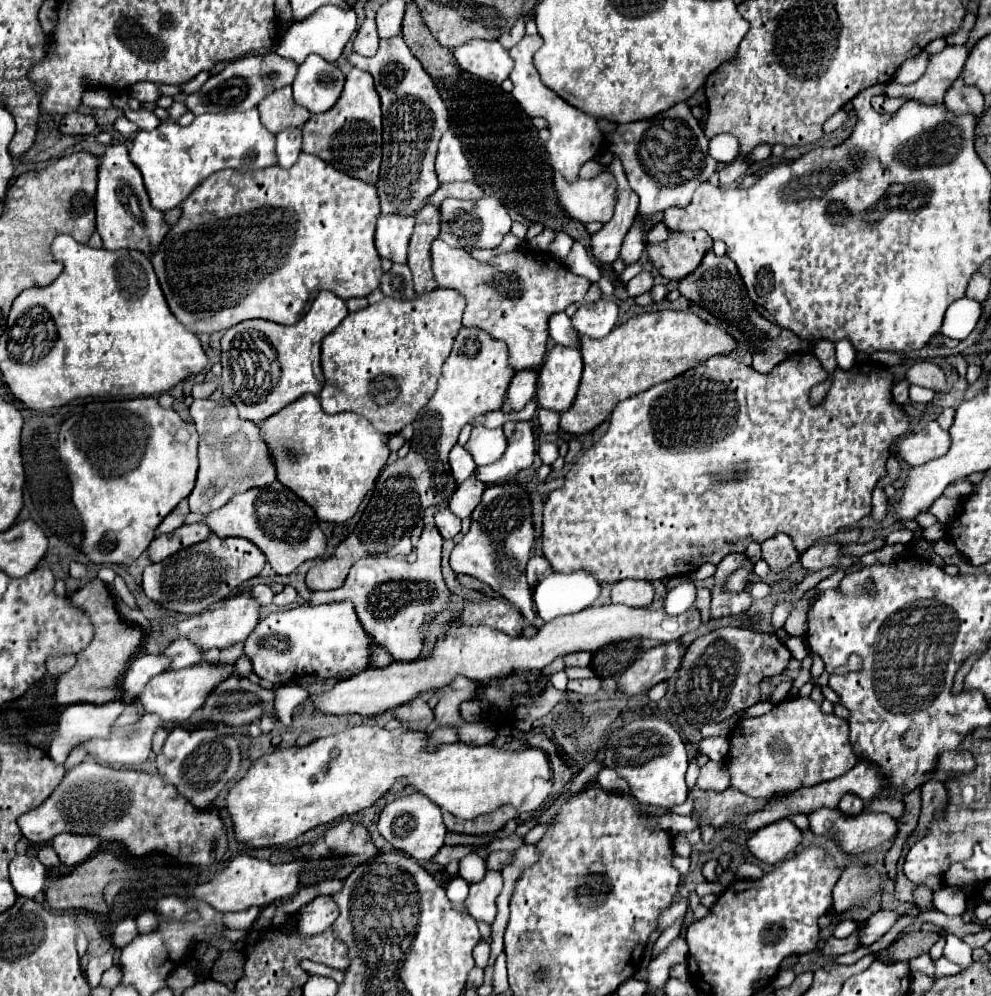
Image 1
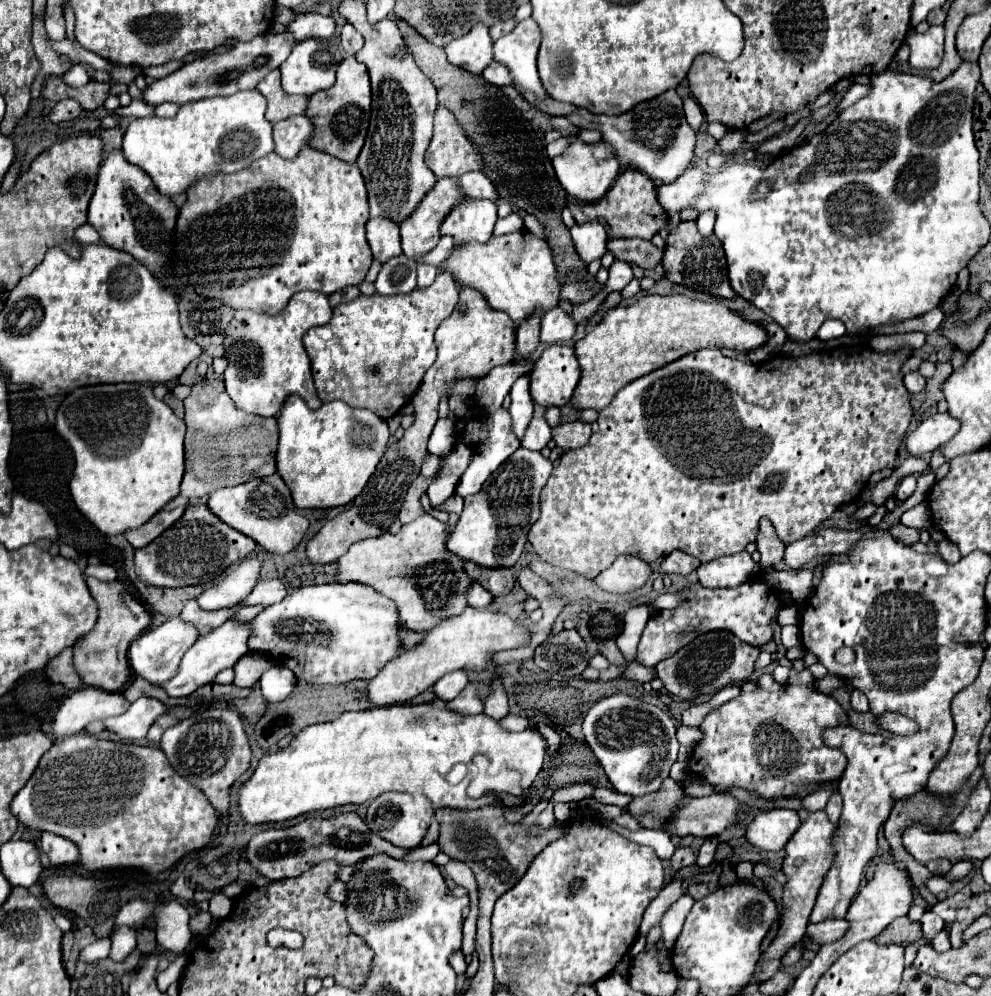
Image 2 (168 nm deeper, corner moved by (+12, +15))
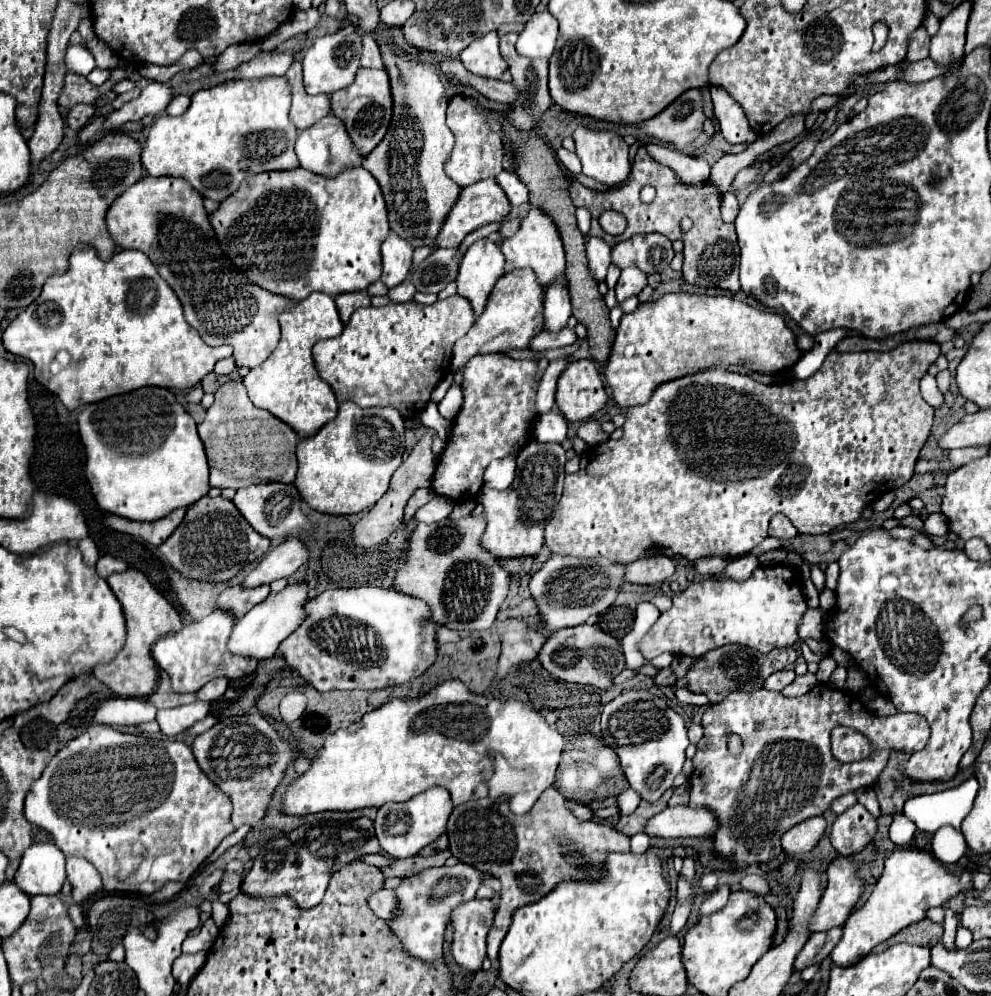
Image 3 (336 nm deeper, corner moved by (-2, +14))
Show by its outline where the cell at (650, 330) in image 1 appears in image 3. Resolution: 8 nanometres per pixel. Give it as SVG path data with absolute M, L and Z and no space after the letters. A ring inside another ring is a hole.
M668 293L658 301L646 301L636 307L636 311L622 317L616 337L612 341L610 357L602 365L602 373L612 391L612 399L618 407L644 405L652 391L670 379L698 373L708 367L728 367L744 363L750 371L758 373L776 373L784 367L790 367L800 359L802 351L796 345L794 333L786 327L784 319L776 313L750 307L744 301L736 301L726 295L708 297L692 293Z

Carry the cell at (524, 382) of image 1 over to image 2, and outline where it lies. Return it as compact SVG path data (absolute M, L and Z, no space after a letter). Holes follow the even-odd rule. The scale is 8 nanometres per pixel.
M534 312L532 316L528 316L528 320L524 320L524 324L520 324L518 346L516 346L518 356L532 354L536 350L536 346L540 344L540 340L538 340L538 336L540 336L540 316L542 316L542 312Z

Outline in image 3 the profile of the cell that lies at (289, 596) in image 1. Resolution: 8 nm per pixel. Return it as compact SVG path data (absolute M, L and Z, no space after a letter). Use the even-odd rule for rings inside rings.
M240 585L230 587L230 589L220 593L220 597L216 601L216 609L228 611L234 619L242 619L254 605L264 601L266 595L270 595L268 585L262 585L256 589L242 589Z

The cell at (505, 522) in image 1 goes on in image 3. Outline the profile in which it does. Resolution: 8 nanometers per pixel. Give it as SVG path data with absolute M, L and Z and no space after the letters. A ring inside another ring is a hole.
M530 441L518 453L518 469L512 485L504 491L482 487L476 501L484 507L486 531L482 547L498 559L536 557L544 545L544 525L554 515L562 497L566 455L560 445Z

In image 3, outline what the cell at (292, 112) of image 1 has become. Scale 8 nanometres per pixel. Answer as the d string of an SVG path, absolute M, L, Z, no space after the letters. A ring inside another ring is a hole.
M294 61L284 77L292 89L290 121L296 125L298 131L314 125L318 119L330 113L330 95L308 95L304 91L300 61Z

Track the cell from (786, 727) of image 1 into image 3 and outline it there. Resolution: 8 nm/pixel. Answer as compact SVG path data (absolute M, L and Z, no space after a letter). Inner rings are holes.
M816 685L812 691L808 691L808 693L802 695L802 697L784 697L784 695L778 693L778 691L766 691L766 689L758 689L758 691L754 691L754 693L730 693L730 695L728 695L726 699L722 699L720 703L710 703L710 705L706 707L706 711L704 711L704 715L702 715L702 727L704 727L704 737L700 739L698 751L696 751L694 759L692 759L692 761L694 761L694 771L692 771L692 775L690 775L690 805L714 809L714 813L718 815L718 821L720 821L720 829L718 829L716 835L714 835L714 851L716 851L720 857L724 857L724 859L730 859L730 857L732 857L734 863L738 863L736 869L742 869L742 867L746 867L746 865L750 865L750 863L766 863L766 861L778 857L778 853L782 851L782 847L780 847L780 837L782 837L782 833L784 833L786 829L790 829L792 825L796 825L796 823L800 823L800 821L804 821L804 819L808 819L808 817L822 815L822 813L830 807L830 803L832 803L836 797L840 797L840 795L846 795L846 793L856 791L856 789L860 789L860 787L872 787L872 785L876 783L878 775L882 773L882 769L886 767L886 761L888 761L888 755L890 755L892 749L902 749L902 751L914 753L914 751L920 751L920 749L926 745L926 741L930 739L930 727L928 727L928 721L924 721L924 717L918 717L916 713L896 713L896 715L890 715L890 717L872 715L854 695L850 695L850 693L846 693L846 691L840 691L840 689L836 689L836 687L830 687L830 685ZM836 725L848 725L848 727L858 729L860 733L868 735L868 739L874 743L874 755L872 755L870 759L862 759L862 761L856 761L856 763L840 763L838 759L834 759L832 753L830 753L830 731L832 731ZM732 733L738 735L738 737L742 739L742 743L744 743L742 753L736 755L736 757L730 755L730 753L728 753L728 747L726 747L728 737L730 737Z

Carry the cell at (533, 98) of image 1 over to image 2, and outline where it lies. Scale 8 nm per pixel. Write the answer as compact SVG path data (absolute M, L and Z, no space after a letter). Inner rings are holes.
M526 18L516 24L516 28L494 42L494 60L508 66L516 88L532 90L540 100L546 100L546 92L538 78L536 56L542 42L538 24Z

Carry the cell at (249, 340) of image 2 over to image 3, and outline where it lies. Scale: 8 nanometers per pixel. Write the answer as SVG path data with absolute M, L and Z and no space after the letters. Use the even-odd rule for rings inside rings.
M312 293L310 297L290 305L290 309L284 309L276 313L282 337L278 347L272 351L272 355L258 367L250 369L248 375L242 379L250 401L270 411L274 417L282 419L284 423L294 425L294 431L298 437L312 435L320 425L328 423L336 417L338 401L326 381L320 379L314 359L312 359L312 345L320 339L336 337L342 333L344 323L338 315L334 297L326 293Z

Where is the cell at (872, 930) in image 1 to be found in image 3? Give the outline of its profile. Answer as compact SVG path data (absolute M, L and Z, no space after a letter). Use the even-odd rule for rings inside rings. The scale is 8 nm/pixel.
M834 927L834 929L822 931L822 933L812 933L806 947L798 953L798 957L794 961L794 969L802 971L808 965L820 963L838 945L840 937L842 937L842 927Z

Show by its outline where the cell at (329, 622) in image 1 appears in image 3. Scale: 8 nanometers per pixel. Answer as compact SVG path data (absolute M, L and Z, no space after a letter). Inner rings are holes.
M350 587L350 589L326 589L318 597L306 601L306 619L302 625L286 637L278 653L286 659L286 665L298 671L316 691L332 689L382 689L390 685L402 685L422 675L436 659L434 623L430 621L430 609L424 601L402 595L384 587Z

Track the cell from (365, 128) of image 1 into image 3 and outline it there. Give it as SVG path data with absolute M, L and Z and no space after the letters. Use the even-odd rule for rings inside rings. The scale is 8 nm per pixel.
M360 67L350 87L332 93L332 115L344 121L346 131L354 143L354 149L362 157L370 155L370 151L382 141L392 117L392 95L390 95L388 73L382 69Z

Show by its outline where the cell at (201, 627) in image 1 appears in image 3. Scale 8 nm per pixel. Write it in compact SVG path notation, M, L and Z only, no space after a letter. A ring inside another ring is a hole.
M288 539L288 541L280 543L278 547L270 549L260 559L256 569L252 569L250 575L244 579L242 587L252 589L252 587L272 583L274 579L290 577L298 567L302 567L306 563L306 559L308 559L308 551L302 545L302 541Z

